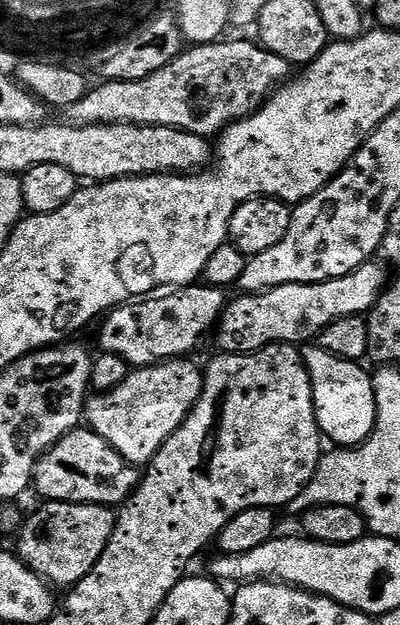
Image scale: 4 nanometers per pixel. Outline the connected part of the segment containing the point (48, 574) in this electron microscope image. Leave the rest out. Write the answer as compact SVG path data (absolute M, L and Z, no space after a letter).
M52 503L42 504L31 516L22 520L18 528L19 548L17 554L24 565L37 573L52 588L70 589L80 583L101 561L101 553L113 537L116 512L96 503Z

